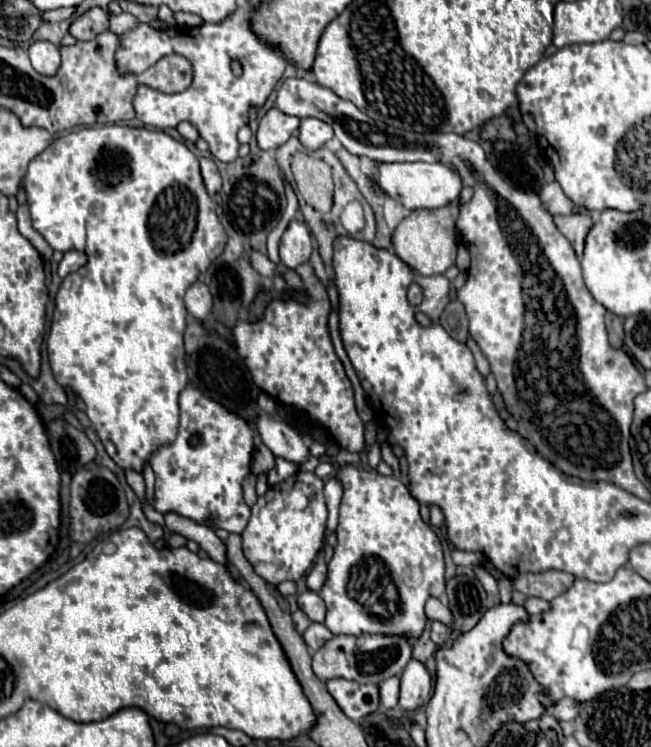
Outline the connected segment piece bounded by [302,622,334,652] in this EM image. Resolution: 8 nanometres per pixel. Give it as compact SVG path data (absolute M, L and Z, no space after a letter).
M312 622L310 626L308 626L308 630L302 634L304 636L304 640L306 640L306 644L308 644L308 648L310 650L318 650L324 642L328 642L334 634L324 626L324 624L318 624L318 622Z

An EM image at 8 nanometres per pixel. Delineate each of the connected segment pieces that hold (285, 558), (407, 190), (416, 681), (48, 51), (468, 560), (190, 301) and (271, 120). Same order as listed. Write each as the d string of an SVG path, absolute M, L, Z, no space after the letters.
M296 472L294 476L270 486L264 496L252 506L252 516L242 532L244 556L258 576L270 584L284 580L300 580L314 564L326 536L326 504L324 482L314 472Z
M404 162L404 164L380 164L380 188L406 206L408 210L418 208L442 208L458 200L462 192L462 178L456 170L444 166L442 162Z
M410 660L400 676L400 706L404 710L420 708L432 690L432 676L424 662Z
M32 42L28 56L32 60L32 66L42 76L56 76L60 68L60 50L50 42Z
M454 550L452 558L460 566L474 566L474 564L484 564L486 556L482 552L464 552L464 550Z
M194 282L184 294L184 304L194 318L204 320L212 310L212 298L210 298L208 286L202 282Z
M272 108L260 120L260 126L256 132L258 146L262 150L276 150L284 142L288 142L288 138L294 134L296 128L298 128L298 118L290 118L282 114L278 108Z

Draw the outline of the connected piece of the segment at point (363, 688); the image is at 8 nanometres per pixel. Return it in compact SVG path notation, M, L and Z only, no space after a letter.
M334 678L334 680L328 680L326 686L332 698L338 702L342 712L350 720L364 720L380 706L378 684L358 684L354 680Z

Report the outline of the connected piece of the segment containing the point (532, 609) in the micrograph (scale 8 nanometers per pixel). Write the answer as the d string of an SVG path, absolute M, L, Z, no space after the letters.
M528 598L528 600L524 602L524 610L526 610L528 614L540 614L540 612L548 610L548 602L546 602L546 600L540 600L540 598Z

